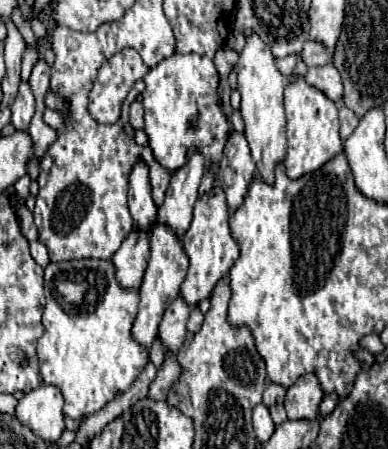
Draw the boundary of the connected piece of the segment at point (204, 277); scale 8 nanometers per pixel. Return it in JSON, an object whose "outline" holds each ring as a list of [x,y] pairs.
{"outline":[[[214,185],[208,193],[204,193],[194,209],[194,219],[188,227],[188,231],[182,237],[184,249],[190,257],[190,267],[186,273],[186,279],[180,287],[180,295],[188,301],[190,307],[194,307],[200,299],[208,299],[214,285],[228,275],[230,267],[234,265],[236,257],[240,255],[240,247],[236,239],[230,233],[228,227],[228,207],[226,207],[226,195],[224,189]]]}

